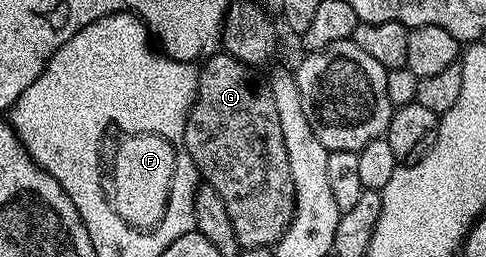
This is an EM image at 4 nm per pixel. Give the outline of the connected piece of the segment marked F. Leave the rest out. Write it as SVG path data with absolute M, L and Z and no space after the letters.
M137 134L137 135L127 135L123 137L123 141L119 141L118 145L116 146L116 150L113 156L112 162L113 167L113 197L111 196L111 204L114 209L114 211L117 213L119 217L123 221L125 221L128 225L131 227L135 227L139 230L150 230L153 229L156 224L159 223L161 217L164 216L164 211L167 208L168 205L168 197L169 193L171 192L172 187L172 179L173 175L176 171L176 153L177 149L174 145L174 142L172 140L164 138L163 135L157 135L157 134Z

